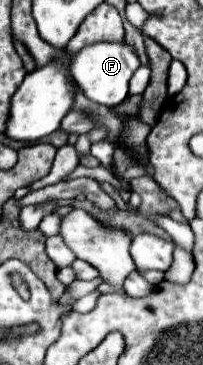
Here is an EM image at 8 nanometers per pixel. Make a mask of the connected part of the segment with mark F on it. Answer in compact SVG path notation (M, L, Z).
M96 42L86 48L82 48L78 54L74 54L70 70L86 98L90 98L96 104L102 106L116 106L126 100L128 96L128 82L132 74L138 70L140 60L136 50L126 42Z

